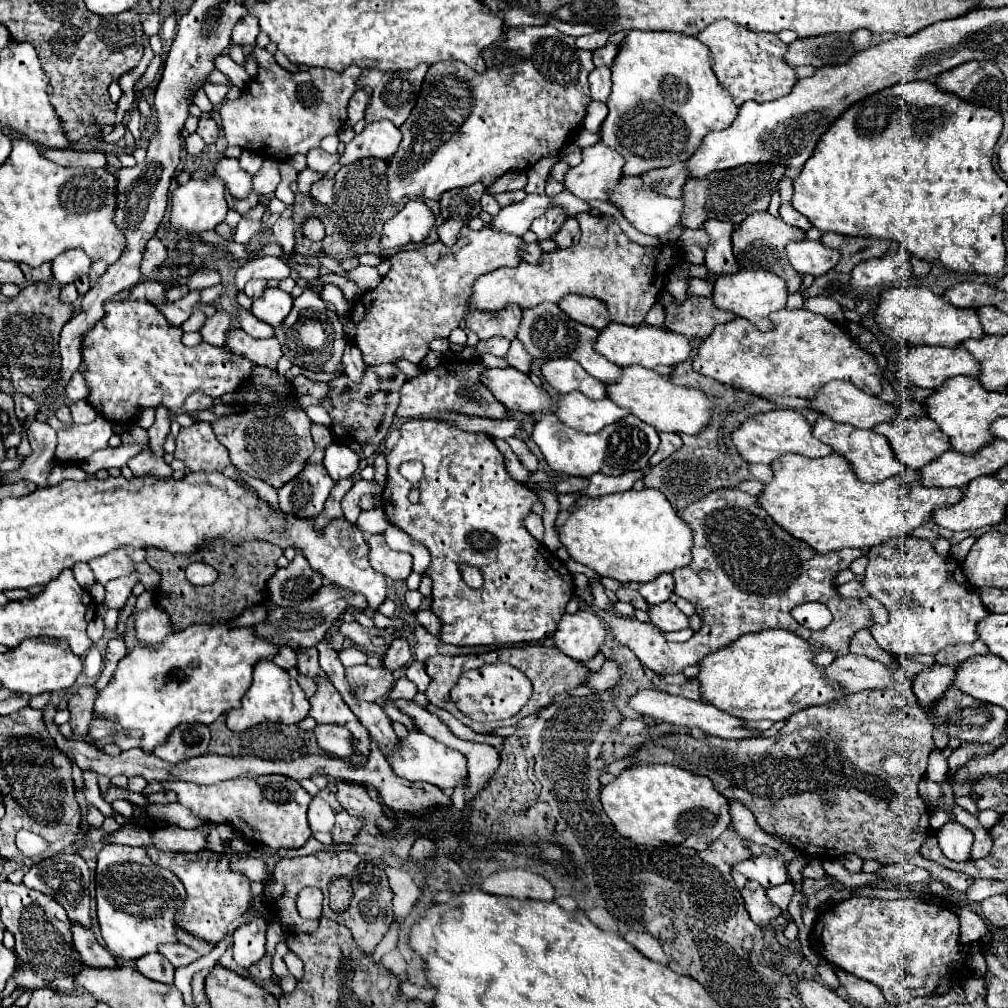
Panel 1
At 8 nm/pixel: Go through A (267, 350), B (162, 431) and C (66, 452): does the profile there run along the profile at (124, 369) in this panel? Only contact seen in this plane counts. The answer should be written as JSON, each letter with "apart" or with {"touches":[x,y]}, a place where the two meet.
{"A":{"touches":[239,356]},"B":{"touches":[163,405]},"C":{"touches":[105,417]}}

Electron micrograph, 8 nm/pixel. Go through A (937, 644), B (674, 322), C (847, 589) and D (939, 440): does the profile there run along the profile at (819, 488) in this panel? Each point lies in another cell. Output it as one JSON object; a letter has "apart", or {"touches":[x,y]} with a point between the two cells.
{"A":{"touches":[885,541]},"B":"apart","C":"apart","D":{"touches":[911,468]}}

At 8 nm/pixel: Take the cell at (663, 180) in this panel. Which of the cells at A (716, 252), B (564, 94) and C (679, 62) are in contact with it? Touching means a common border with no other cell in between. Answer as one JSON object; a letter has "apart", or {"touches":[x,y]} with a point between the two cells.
{"A":"apart","B":"apart","C":{"touches":[663,167]}}

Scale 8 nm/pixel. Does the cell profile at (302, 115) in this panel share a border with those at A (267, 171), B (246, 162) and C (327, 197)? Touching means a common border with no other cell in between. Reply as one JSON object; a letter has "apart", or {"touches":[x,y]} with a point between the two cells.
{"A":{"touches":[271,158]},"B":{"touches":[254,151]},"C":"apart"}

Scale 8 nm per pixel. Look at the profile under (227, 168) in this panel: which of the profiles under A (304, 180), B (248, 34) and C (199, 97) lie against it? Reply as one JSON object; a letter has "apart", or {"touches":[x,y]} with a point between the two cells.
{"A":"apart","B":"apart","C":"apart"}

